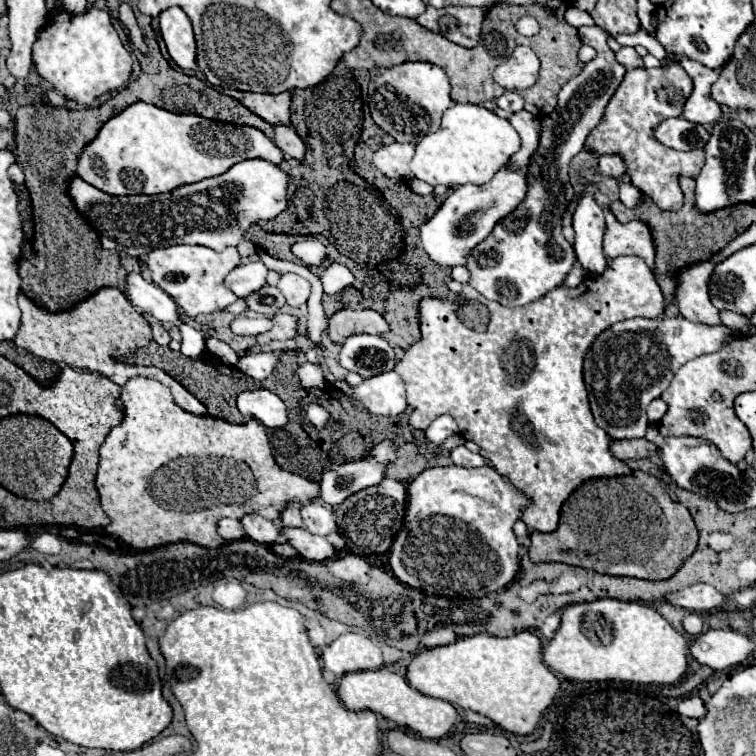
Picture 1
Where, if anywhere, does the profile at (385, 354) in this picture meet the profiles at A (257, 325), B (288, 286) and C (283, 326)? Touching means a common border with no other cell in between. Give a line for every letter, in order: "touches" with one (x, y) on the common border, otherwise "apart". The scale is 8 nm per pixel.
A: apart
B: apart
C: apart

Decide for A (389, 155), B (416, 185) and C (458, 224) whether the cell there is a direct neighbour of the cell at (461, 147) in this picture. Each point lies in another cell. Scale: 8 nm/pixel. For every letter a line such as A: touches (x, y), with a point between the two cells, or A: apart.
A: touches (411, 160)
B: touches (424, 181)
C: touches (482, 183)

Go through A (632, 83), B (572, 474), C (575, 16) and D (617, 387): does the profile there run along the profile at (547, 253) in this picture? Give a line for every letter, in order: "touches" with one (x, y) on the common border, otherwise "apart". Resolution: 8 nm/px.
A: touches (605, 108)
B: touches (506, 305)
C: touches (585, 25)
D: apart

